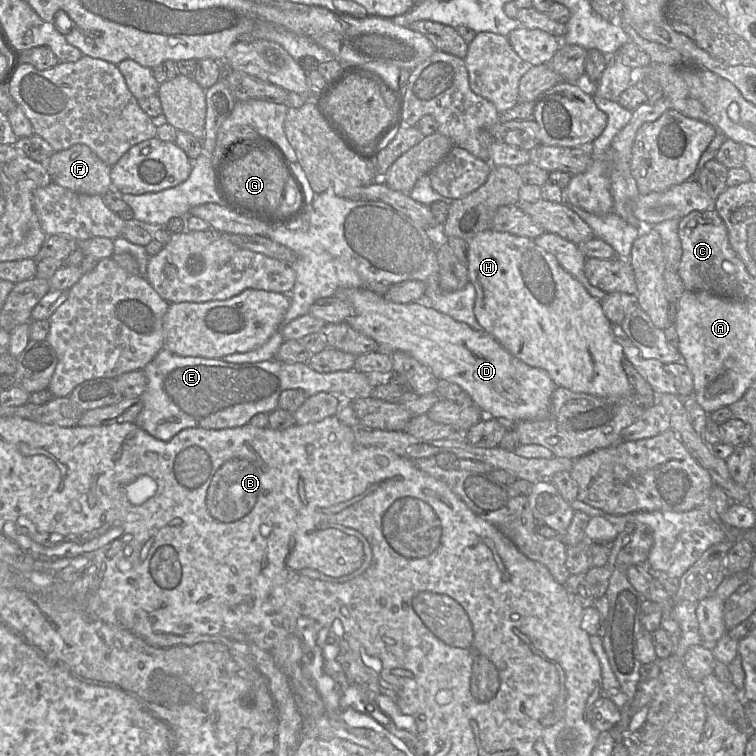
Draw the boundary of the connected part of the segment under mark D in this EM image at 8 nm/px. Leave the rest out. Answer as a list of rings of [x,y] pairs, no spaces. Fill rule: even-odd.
[[[345,288],[339,290],[333,296],[337,296],[349,302],[353,306],[354,313],[345,322],[350,324],[357,331],[375,340],[378,344],[378,350],[385,351],[389,354],[391,354],[393,351],[404,351],[409,353],[420,363],[427,366],[437,379],[447,380],[449,382],[459,385],[465,392],[469,394],[472,400],[481,408],[486,416],[496,419],[505,418],[511,421],[514,425],[514,423],[517,421],[542,419],[548,415],[551,404],[551,396],[554,390],[557,388],[556,384],[554,383],[548,372],[541,368],[529,366],[528,364],[514,357],[503,346],[501,346],[501,344],[497,340],[495,340],[484,330],[476,331],[466,323],[456,321],[452,317],[439,312],[430,305],[426,304],[424,301],[412,303],[396,303],[385,299],[383,296],[368,288]]]

